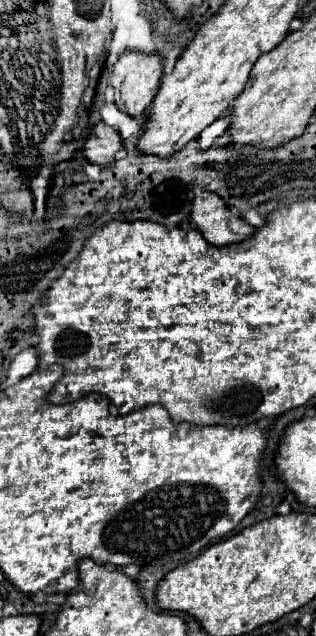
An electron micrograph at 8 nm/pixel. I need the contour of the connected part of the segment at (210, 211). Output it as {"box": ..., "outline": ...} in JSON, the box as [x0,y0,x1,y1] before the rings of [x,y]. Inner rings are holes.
{"box":[191,192,255,246],"outline":[[[201,192],[193,200],[191,220],[197,224],[205,240],[211,242],[213,246],[227,246],[227,244],[243,242],[255,232],[251,224],[235,216],[225,206],[225,202],[213,192]]]}

